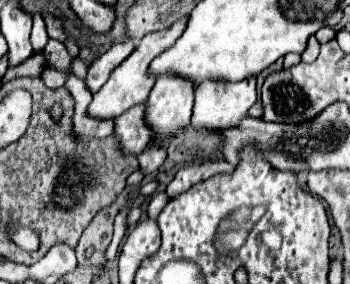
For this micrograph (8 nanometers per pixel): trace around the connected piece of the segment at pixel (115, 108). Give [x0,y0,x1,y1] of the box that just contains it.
[89,18,187,118]

